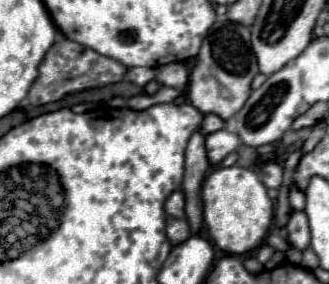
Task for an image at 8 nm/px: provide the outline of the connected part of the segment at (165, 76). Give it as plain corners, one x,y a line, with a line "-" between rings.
169,63
155,69
155,79
165,87
185,89
189,83
189,71
183,63

